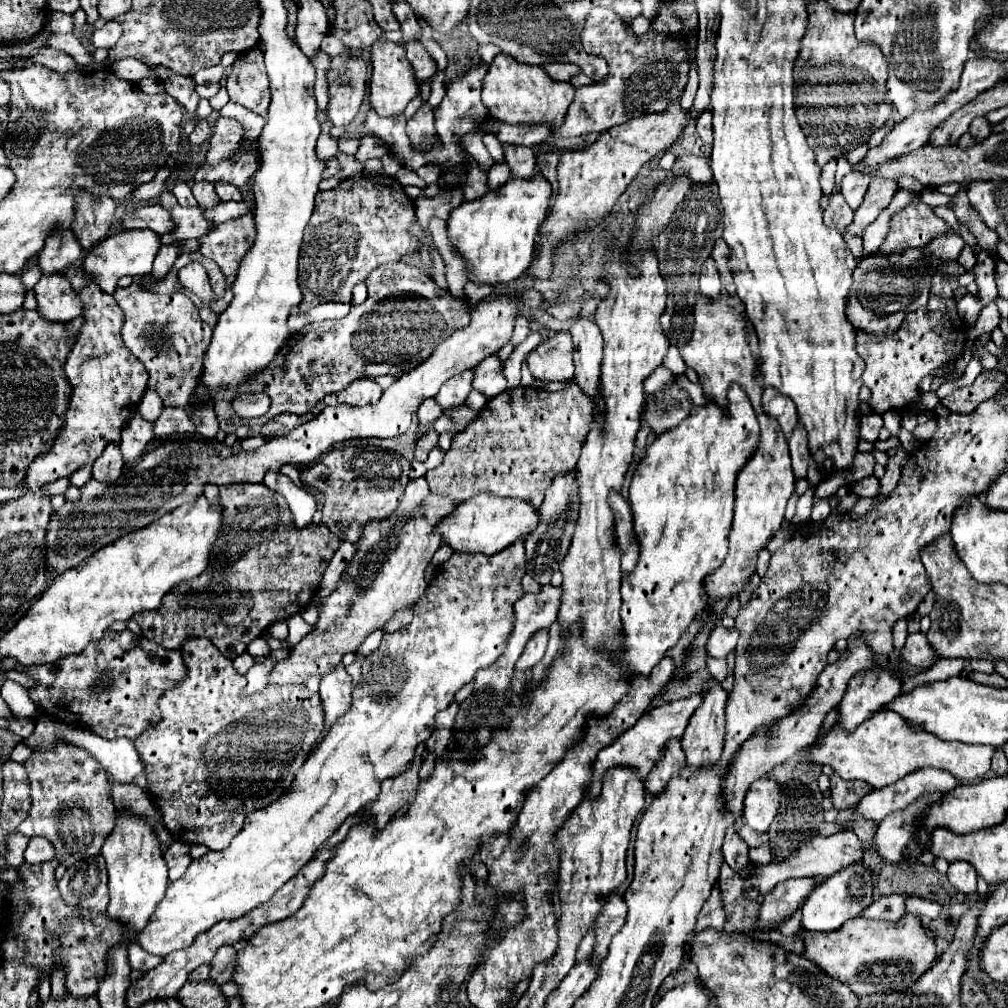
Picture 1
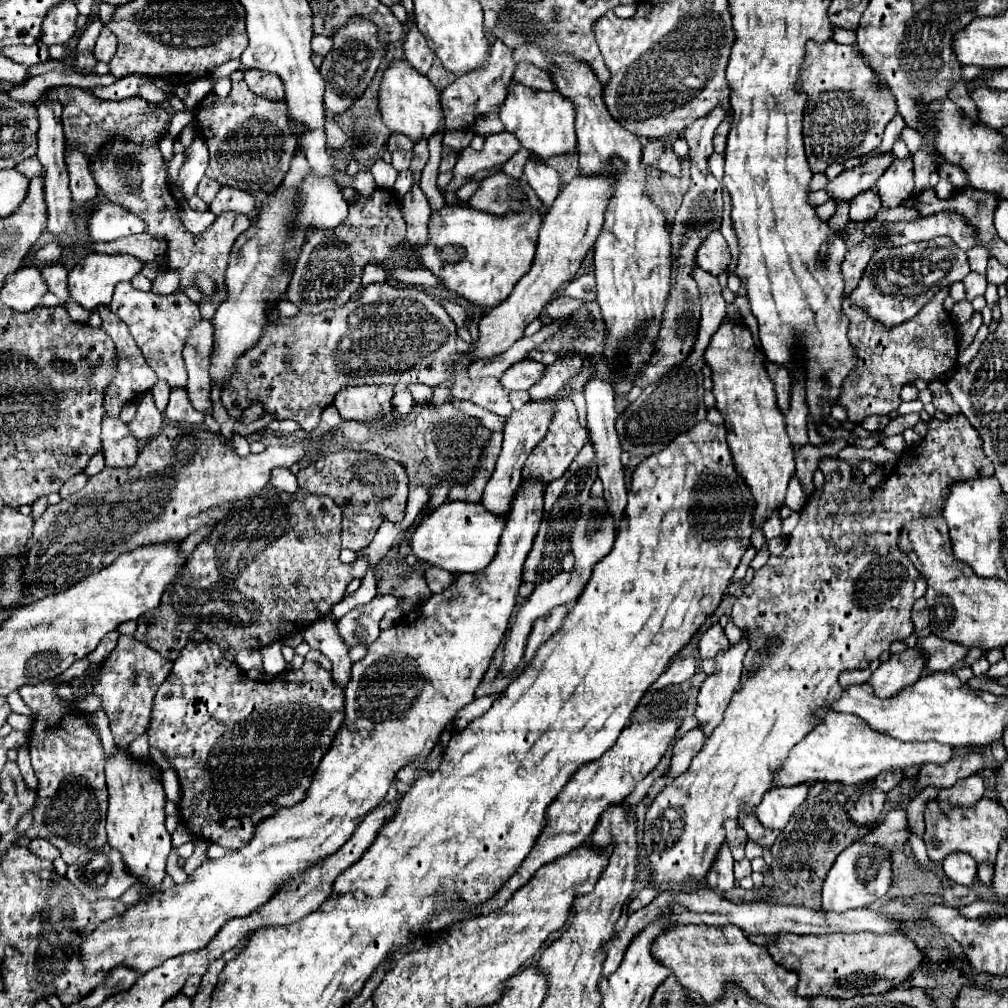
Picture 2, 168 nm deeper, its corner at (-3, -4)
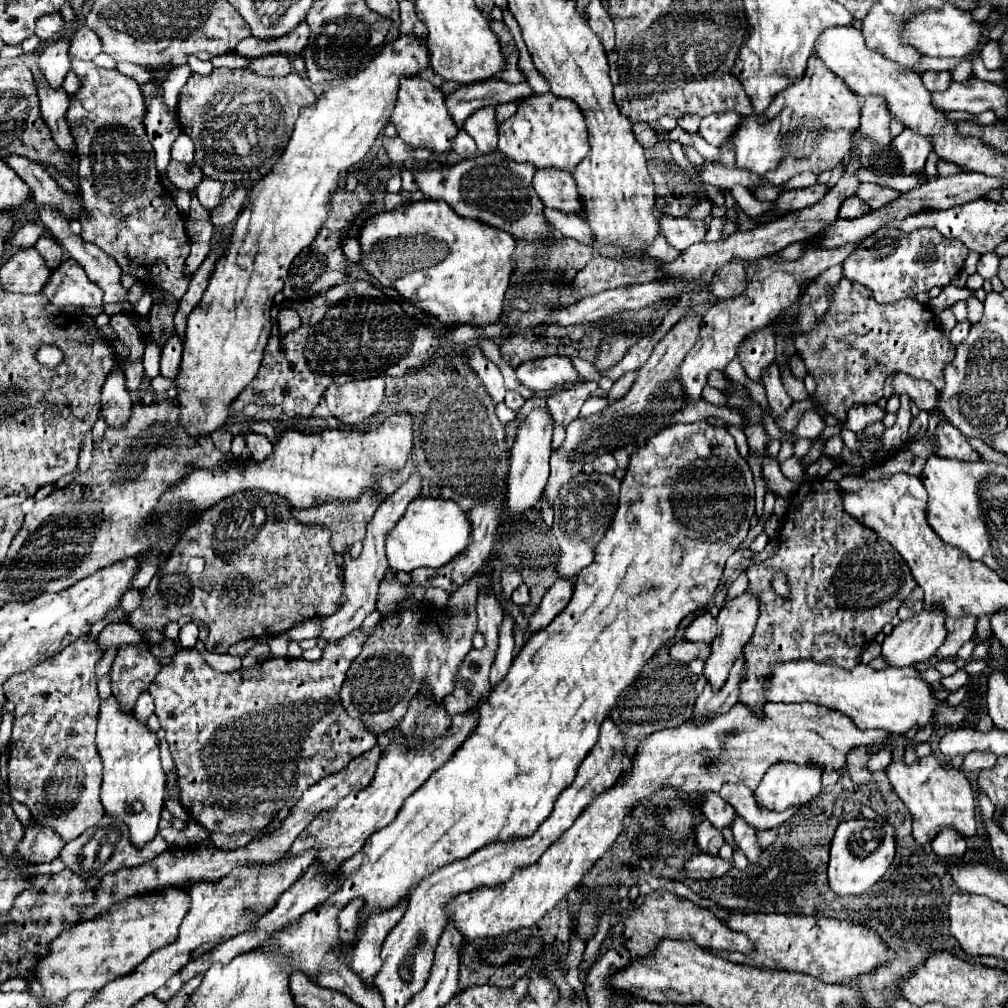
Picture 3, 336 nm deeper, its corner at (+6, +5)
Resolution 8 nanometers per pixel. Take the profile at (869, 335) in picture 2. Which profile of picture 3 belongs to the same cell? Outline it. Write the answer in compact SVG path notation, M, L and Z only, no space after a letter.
M843 277L835 287L833 305L827 315L809 333L797 337L795 341L797 355L803 359L809 375L817 383L815 395L823 409L843 423L851 407L877 403L883 397L883 381L893 371L909 373L917 379L927 379L937 389L943 389L943 369L953 359L955 349L951 347L947 335L941 333L939 321L931 311L933 309L929 305L921 305L915 299L903 299L891 305L877 305L867 287Z

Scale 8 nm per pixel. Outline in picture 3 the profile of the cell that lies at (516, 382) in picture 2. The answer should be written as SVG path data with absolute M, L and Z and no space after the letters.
M539 357L535 361L525 361L515 369L517 381L531 391L561 387L565 381L575 381L577 371L567 357Z

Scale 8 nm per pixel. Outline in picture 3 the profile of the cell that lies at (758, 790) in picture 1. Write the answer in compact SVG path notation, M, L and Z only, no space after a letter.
M777 763L755 789L757 803L767 811L785 811L805 805L821 789L821 769L815 765Z

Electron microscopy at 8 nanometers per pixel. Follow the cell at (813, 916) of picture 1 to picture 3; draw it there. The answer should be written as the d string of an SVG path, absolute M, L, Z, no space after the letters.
M867 819L843 821L831 841L831 859L827 867L829 889L837 895L861 895L871 889L889 869L895 855L893 827L889 823L875 823Z

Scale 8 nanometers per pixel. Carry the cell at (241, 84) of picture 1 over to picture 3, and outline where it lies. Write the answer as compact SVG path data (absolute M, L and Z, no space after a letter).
M267 53L263 57L249 59L247 69L253 71L255 75L259 75L259 77L281 77L281 75L291 73L291 61L285 55Z

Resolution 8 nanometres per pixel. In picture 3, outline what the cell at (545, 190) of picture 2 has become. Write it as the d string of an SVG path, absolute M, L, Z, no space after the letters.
M537 169L533 189L545 207L553 207L563 213L581 213L577 187L569 171Z

